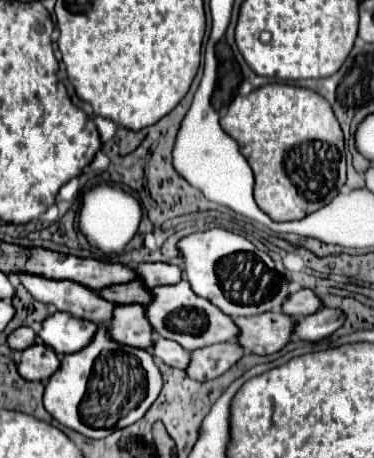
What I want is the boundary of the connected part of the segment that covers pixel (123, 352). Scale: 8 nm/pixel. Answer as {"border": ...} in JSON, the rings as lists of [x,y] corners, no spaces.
{"border":[[[104,325],[78,353],[64,355],[60,369],[44,389],[44,409],[62,425],[90,437],[104,439],[116,429],[128,427],[144,417],[162,389],[162,375],[144,349],[118,345],[108,337]]]}

